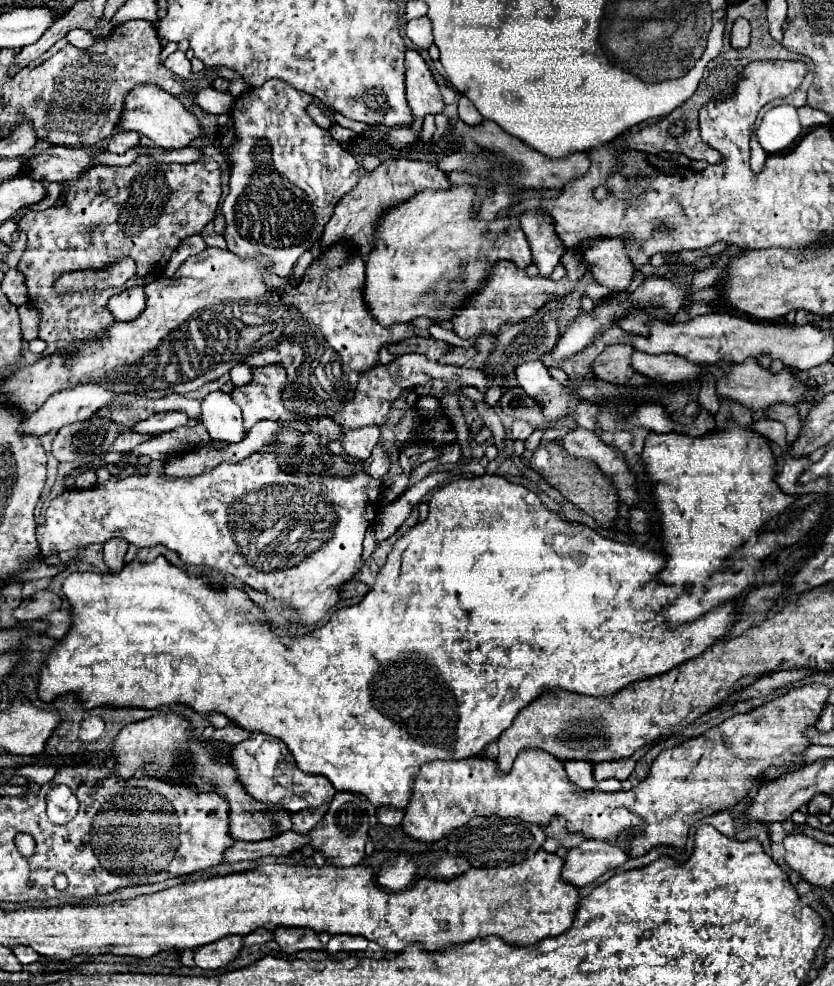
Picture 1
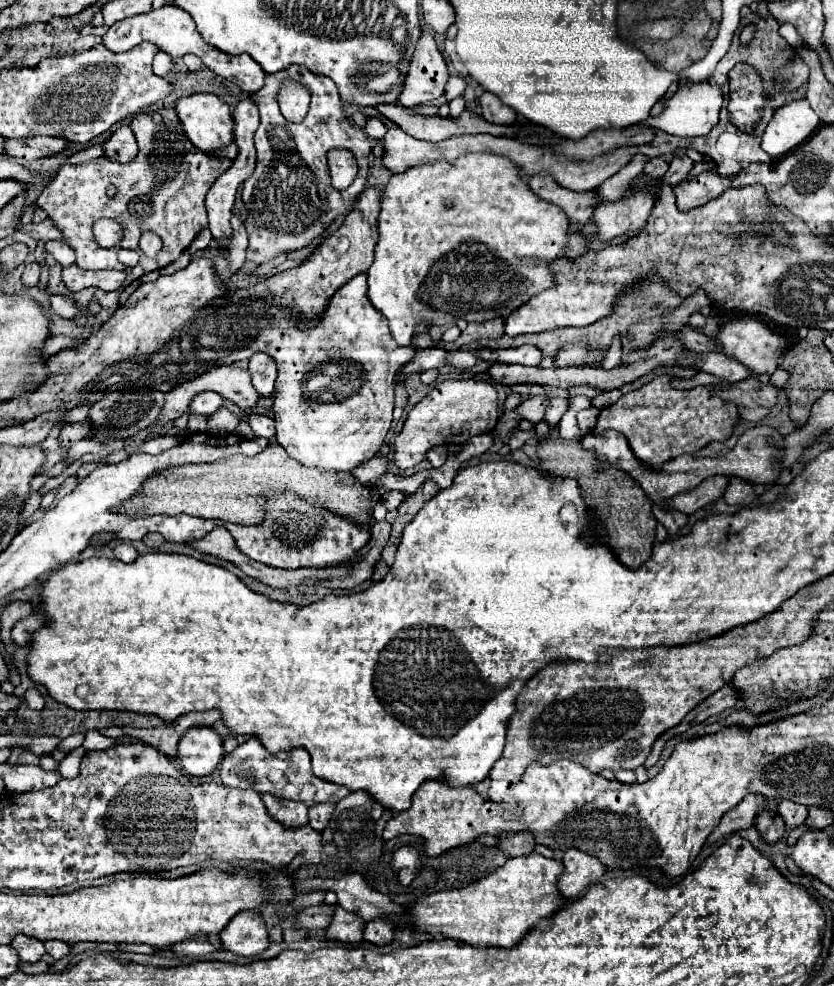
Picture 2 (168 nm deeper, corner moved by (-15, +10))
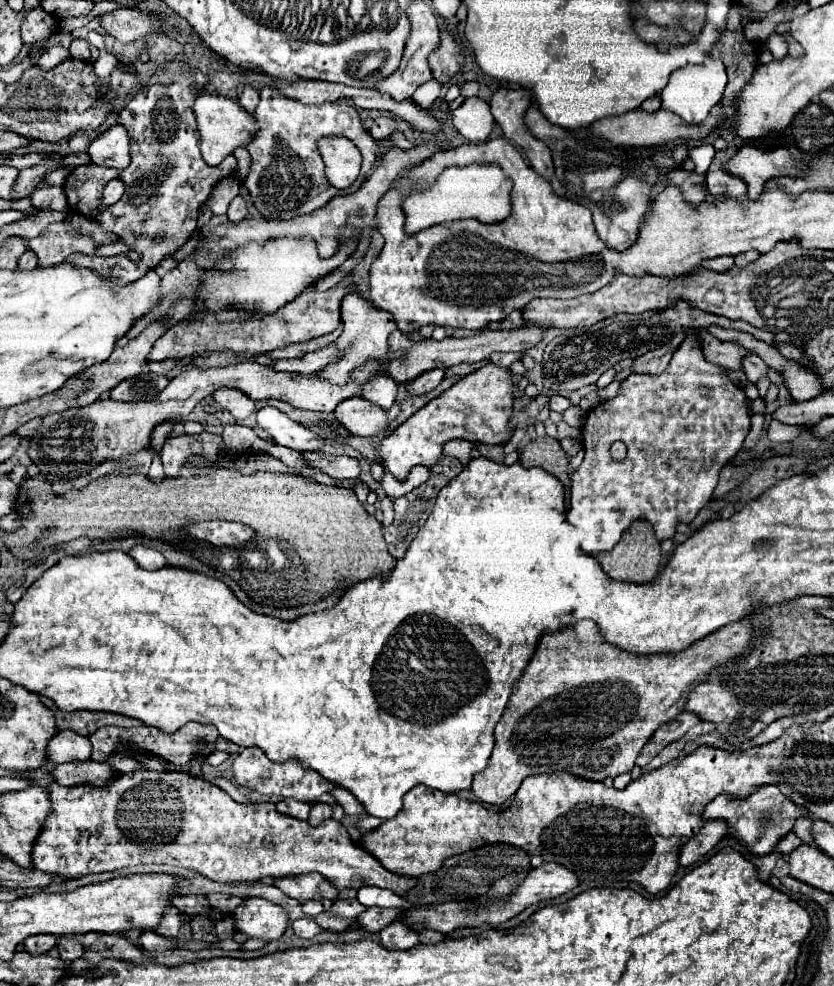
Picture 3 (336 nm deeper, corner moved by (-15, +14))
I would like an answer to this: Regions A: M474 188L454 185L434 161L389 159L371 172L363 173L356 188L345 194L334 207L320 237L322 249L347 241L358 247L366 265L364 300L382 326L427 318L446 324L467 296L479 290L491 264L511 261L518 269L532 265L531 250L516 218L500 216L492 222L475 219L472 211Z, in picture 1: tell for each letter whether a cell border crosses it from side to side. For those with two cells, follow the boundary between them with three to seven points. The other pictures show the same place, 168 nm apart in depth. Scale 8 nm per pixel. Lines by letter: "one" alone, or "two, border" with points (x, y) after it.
A: two, border (453, 187), (423, 189), (390, 207), (375, 227), (373, 248), (366, 260)

